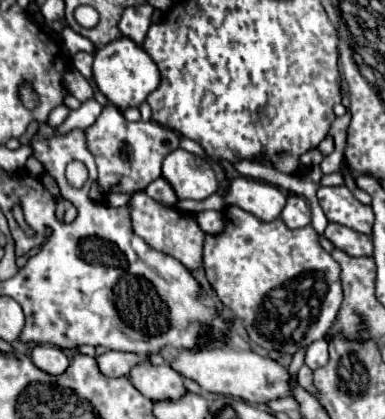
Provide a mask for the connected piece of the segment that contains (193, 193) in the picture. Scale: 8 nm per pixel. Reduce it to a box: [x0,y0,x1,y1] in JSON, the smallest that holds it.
[162,148,218,200]

